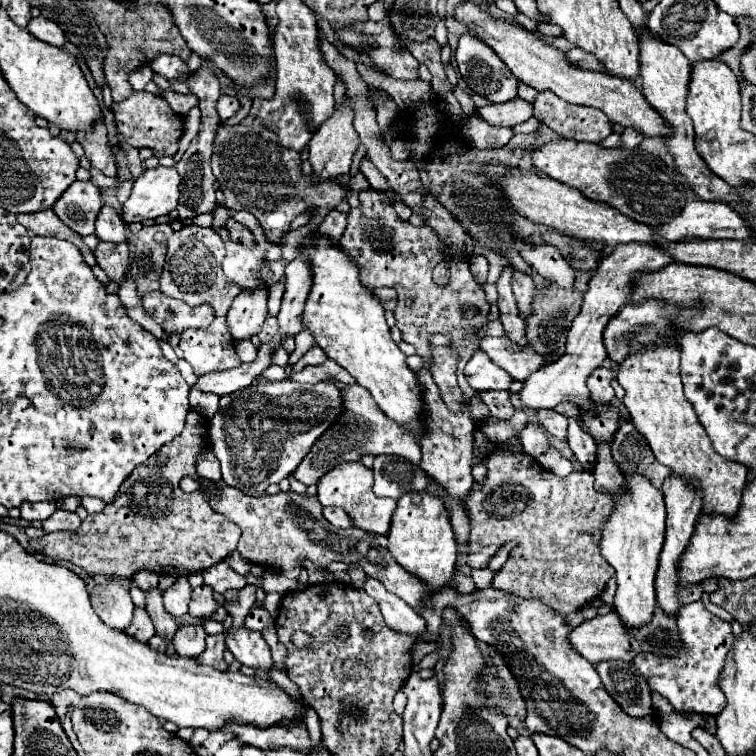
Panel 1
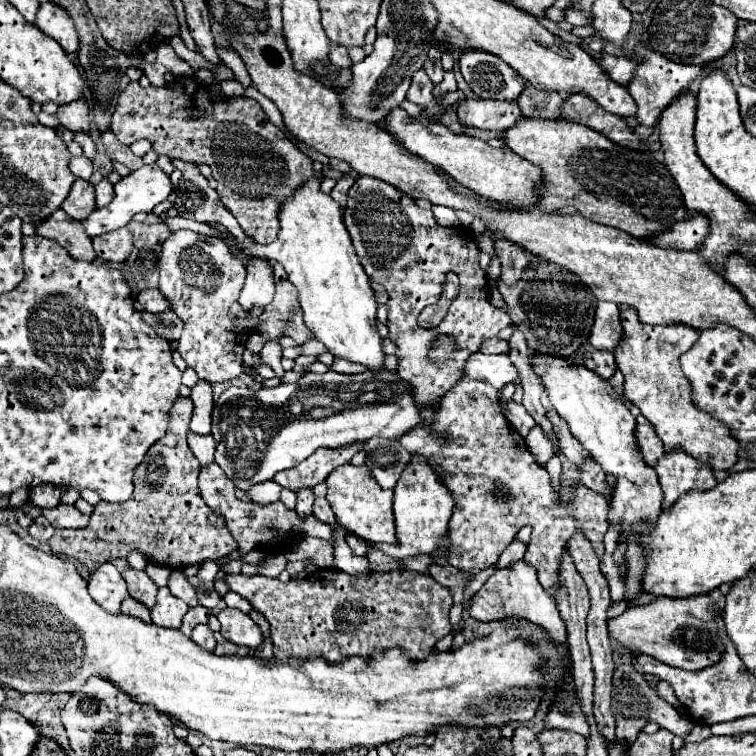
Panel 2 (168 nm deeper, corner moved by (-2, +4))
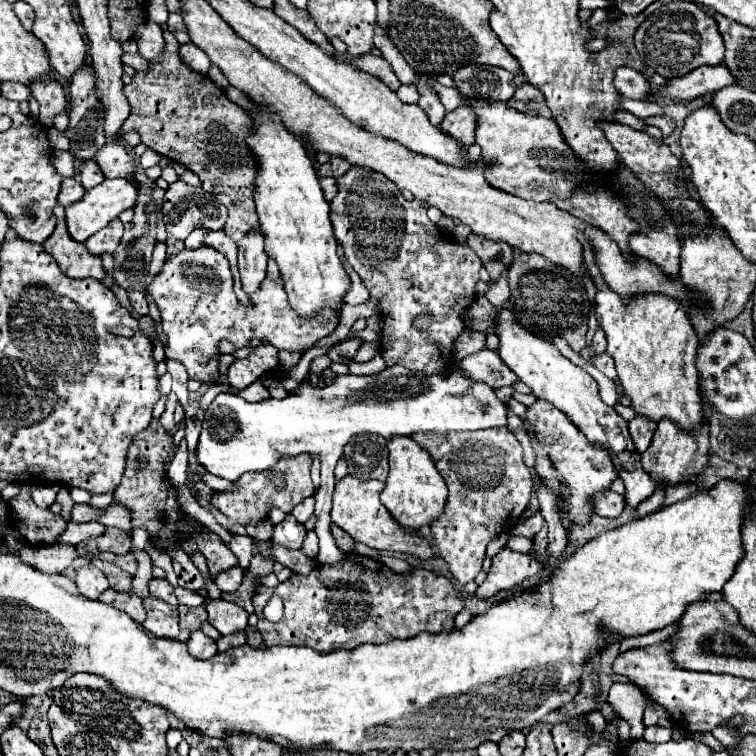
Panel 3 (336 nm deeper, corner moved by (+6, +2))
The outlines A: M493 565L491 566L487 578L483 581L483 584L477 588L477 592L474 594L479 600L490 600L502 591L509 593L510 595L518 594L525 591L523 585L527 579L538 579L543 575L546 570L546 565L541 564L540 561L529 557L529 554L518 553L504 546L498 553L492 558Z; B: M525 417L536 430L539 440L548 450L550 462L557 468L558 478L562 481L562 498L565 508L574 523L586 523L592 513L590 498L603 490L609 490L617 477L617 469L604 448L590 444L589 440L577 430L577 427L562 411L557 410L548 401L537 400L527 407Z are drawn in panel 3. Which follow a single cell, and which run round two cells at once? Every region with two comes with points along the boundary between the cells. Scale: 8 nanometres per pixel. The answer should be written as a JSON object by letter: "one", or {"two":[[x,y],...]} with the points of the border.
{"A":"one","B":"one"}

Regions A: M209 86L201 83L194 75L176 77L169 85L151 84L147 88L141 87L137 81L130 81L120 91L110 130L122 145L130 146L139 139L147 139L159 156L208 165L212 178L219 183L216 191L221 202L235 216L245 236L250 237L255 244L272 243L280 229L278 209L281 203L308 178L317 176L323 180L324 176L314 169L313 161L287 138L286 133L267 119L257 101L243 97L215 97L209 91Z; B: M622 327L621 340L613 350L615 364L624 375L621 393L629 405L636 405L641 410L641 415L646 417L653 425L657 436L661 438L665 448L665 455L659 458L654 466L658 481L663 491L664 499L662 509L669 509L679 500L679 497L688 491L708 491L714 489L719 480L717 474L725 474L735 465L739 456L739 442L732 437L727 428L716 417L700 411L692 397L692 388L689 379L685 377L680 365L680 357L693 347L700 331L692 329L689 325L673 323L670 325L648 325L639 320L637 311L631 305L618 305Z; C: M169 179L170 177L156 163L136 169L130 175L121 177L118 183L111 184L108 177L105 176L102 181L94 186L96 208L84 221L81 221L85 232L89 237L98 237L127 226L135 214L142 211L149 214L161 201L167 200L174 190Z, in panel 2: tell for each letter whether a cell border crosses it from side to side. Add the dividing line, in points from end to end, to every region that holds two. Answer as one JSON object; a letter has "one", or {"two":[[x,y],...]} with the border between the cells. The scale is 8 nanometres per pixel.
{"A":"one","B":{"two":[[665,452],[673,447],[680,448],[706,463],[717,473]]},"C":{"two":[[114,184],[110,201],[96,208]]}}

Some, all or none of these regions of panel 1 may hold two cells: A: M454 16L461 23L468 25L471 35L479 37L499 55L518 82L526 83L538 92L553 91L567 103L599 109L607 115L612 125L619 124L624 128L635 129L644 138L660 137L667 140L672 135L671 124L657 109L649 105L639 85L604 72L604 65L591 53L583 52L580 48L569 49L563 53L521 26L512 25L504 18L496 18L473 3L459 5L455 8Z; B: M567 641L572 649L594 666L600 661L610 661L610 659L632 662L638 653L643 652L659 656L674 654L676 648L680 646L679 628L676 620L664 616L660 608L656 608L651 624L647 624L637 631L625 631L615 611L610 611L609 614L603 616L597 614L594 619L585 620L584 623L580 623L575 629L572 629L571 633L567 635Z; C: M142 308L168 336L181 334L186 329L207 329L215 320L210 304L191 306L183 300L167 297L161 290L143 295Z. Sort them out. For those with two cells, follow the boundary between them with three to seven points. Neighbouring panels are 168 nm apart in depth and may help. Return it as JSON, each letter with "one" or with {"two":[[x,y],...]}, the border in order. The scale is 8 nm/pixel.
{"A":{"two":[[564,53],[563,55],[576,67],[603,72]]},"B":"one","C":"one"}

